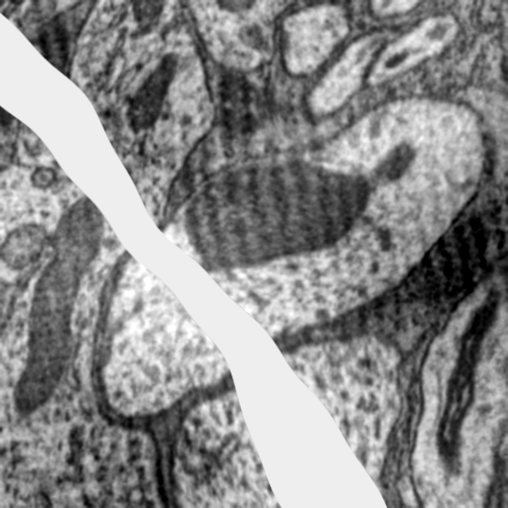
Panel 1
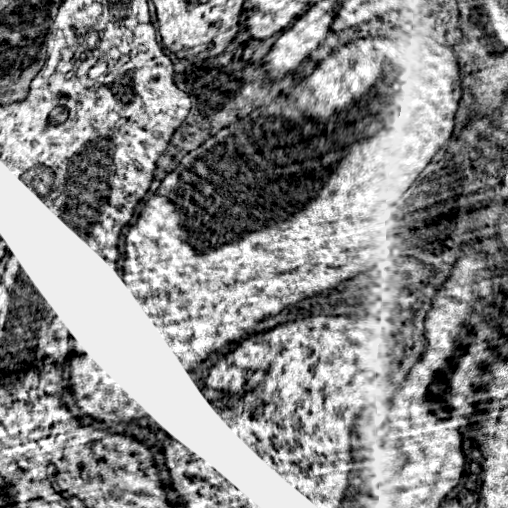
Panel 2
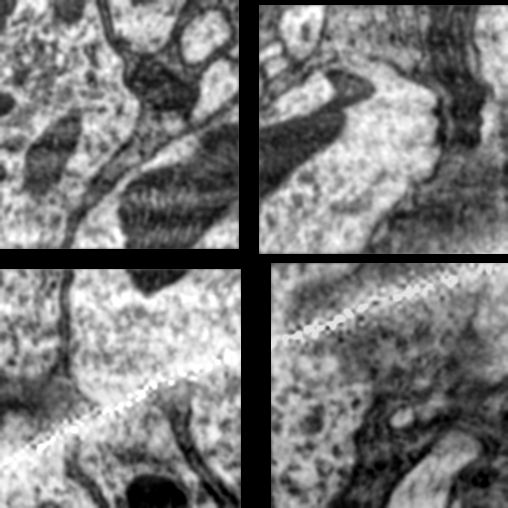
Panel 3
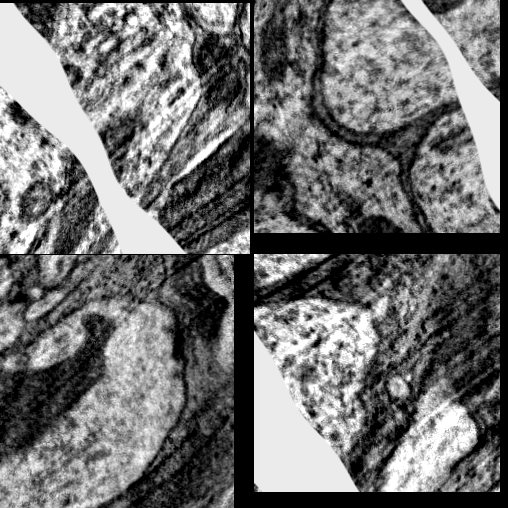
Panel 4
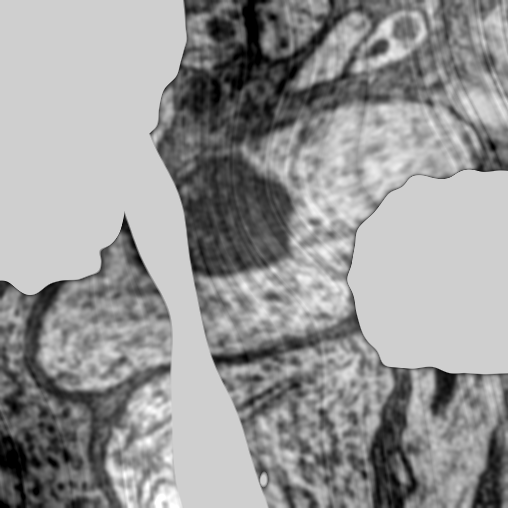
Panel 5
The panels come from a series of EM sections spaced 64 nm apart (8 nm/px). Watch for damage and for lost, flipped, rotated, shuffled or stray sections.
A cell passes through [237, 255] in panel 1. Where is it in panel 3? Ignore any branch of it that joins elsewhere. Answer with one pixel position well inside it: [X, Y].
[202, 234]

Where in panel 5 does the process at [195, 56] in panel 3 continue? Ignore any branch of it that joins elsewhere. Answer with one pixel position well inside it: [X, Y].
[289, 22]

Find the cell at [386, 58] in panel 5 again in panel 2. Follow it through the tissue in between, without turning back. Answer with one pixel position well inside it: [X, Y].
[356, 8]

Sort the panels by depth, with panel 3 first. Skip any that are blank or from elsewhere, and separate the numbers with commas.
3, 4, 2, 1, 5

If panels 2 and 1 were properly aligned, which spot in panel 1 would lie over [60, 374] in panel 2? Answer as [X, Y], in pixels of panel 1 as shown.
[88, 379]

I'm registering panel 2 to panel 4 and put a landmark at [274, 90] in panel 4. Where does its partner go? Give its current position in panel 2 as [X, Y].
[16, 386]

